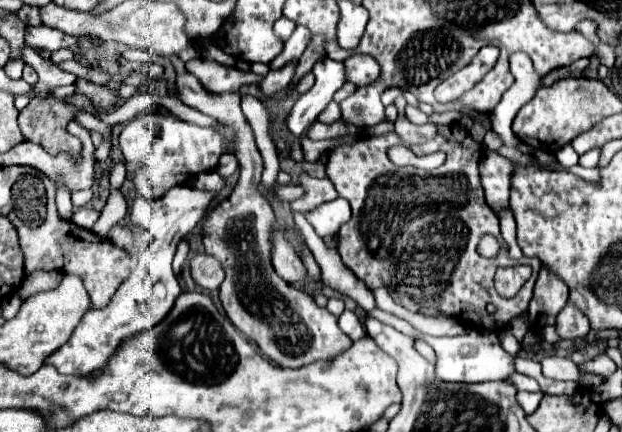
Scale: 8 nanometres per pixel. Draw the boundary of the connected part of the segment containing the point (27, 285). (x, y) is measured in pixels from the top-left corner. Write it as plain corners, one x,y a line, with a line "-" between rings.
37,271
29,277
25,277
25,281
19,285
17,289
17,295
21,301
25,301
27,297
39,293
39,291
49,291
49,289
55,289
59,283
61,283
61,277
63,275
57,275
57,271

